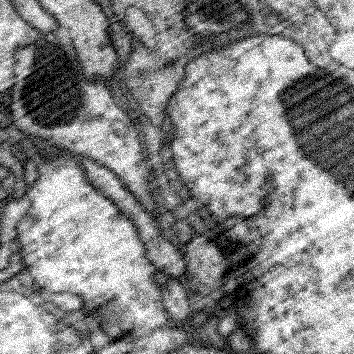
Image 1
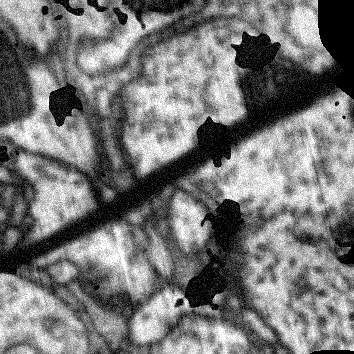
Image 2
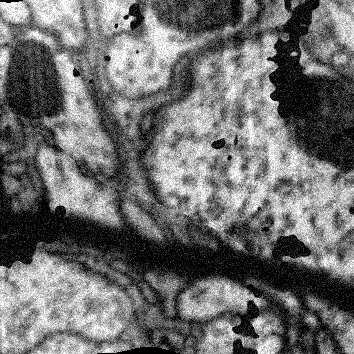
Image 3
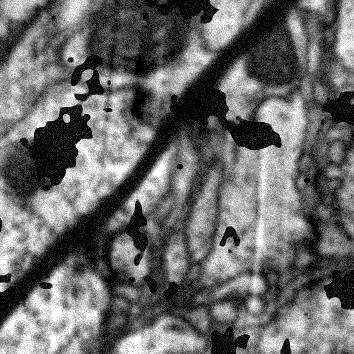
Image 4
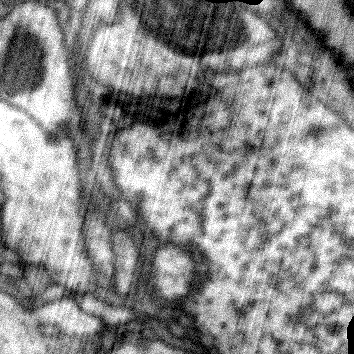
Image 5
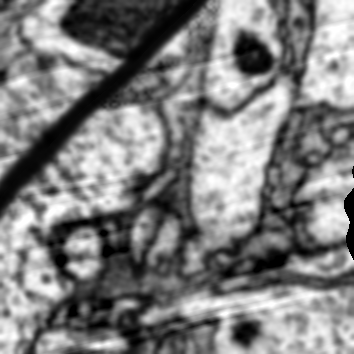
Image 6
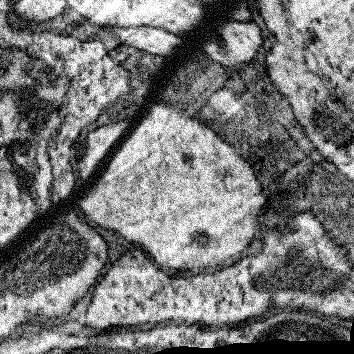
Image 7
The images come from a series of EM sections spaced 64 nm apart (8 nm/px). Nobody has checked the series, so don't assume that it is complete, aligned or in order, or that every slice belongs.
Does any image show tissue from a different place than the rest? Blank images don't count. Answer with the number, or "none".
7

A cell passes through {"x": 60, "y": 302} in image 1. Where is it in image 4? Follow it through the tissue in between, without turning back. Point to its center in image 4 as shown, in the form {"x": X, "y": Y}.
{"x": 245, "y": 284}

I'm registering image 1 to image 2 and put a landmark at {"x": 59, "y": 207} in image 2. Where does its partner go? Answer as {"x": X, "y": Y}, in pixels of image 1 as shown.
{"x": 60, "y": 189}

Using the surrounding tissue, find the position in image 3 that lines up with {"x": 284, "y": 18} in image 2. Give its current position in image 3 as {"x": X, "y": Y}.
{"x": 323, "y": 24}

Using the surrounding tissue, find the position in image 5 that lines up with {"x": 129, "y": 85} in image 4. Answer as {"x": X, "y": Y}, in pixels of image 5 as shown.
{"x": 201, "y": 65}

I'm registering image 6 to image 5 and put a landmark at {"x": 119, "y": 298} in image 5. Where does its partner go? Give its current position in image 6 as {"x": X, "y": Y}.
{"x": 142, "y": 285}

